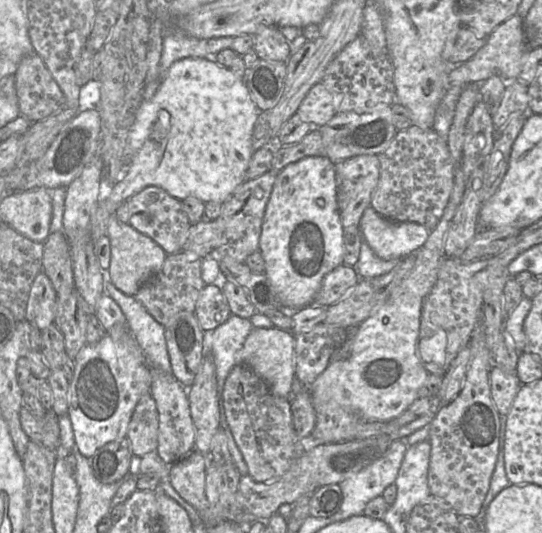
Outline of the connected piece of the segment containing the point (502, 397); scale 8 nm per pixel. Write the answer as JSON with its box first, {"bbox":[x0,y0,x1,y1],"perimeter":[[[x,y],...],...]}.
{"bbox":[490,365,522,416],"perimeter":[[[497,365],[490,371],[492,400],[501,416],[506,416],[512,407],[522,383],[517,372],[508,372]]]}

